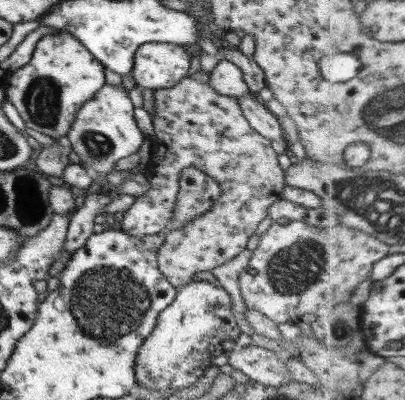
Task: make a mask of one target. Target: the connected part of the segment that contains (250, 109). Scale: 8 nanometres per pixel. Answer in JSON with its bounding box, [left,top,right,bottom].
[236,95,283,141]

